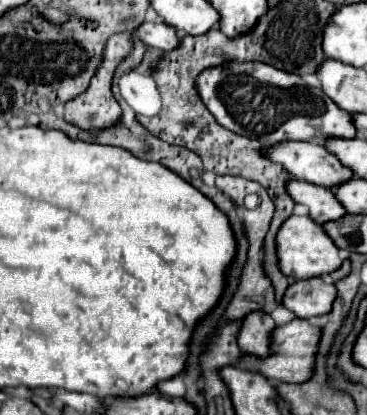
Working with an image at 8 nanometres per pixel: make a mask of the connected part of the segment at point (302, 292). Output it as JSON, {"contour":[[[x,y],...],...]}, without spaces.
{"contour":[[[313,277],[289,285],[281,299],[281,305],[287,307],[291,313],[295,313],[295,317],[307,319],[329,313],[335,297],[337,291],[333,289],[333,285],[325,283],[319,277]]]}

